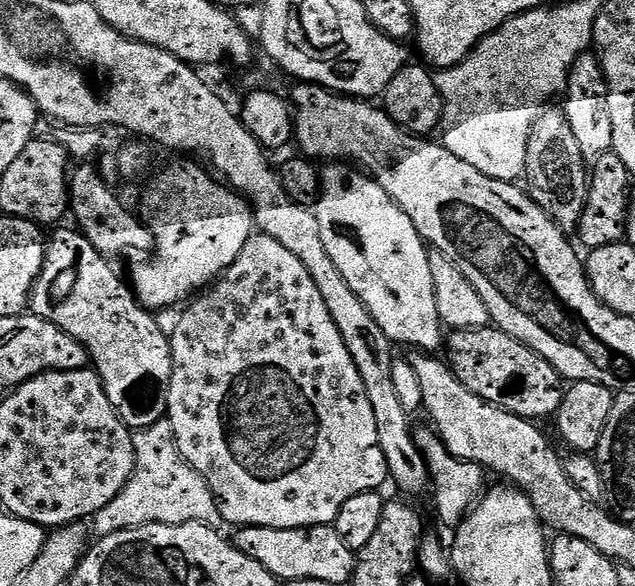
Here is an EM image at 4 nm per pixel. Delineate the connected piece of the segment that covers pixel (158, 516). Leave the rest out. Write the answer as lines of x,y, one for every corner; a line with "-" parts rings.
140,429
137,430
133,434
133,443
135,445
135,453
136,453
136,470
132,472
131,478
128,480
127,485
124,487
122,493
118,495
110,503
110,505
106,505
105,509
99,511
99,513
94,517
94,529
96,532
99,532
100,535
112,534
118,531
125,531
127,528
141,527
143,524
150,523
160,523
160,524
186,524
186,523
195,523
195,522
211,522
212,517
215,518
217,514
215,499
213,497
213,493
211,489
208,487
208,483
204,478
196,470
194,470
187,462
184,461
180,456
180,452
178,451
176,445
173,443
171,438
171,432
169,430
164,429
164,432
160,433
158,429

